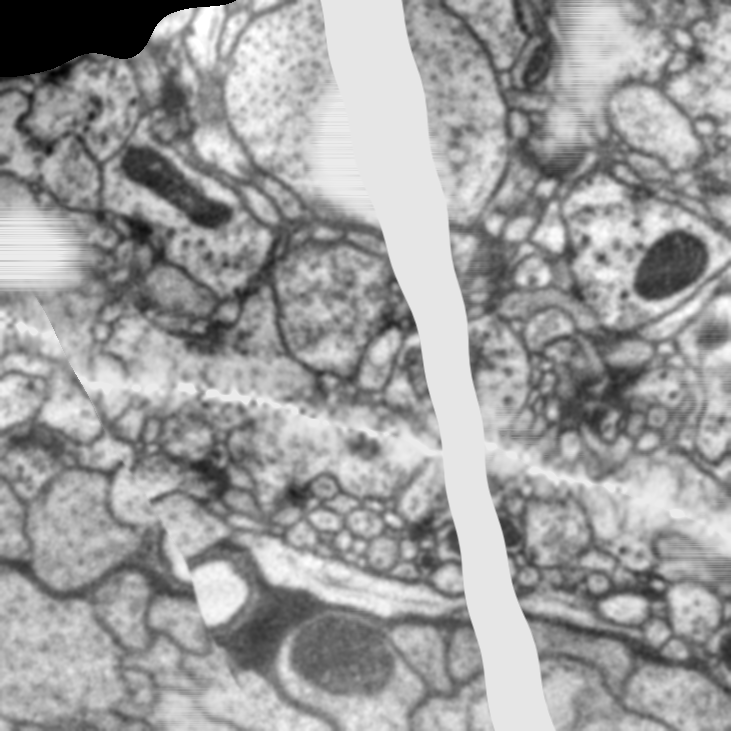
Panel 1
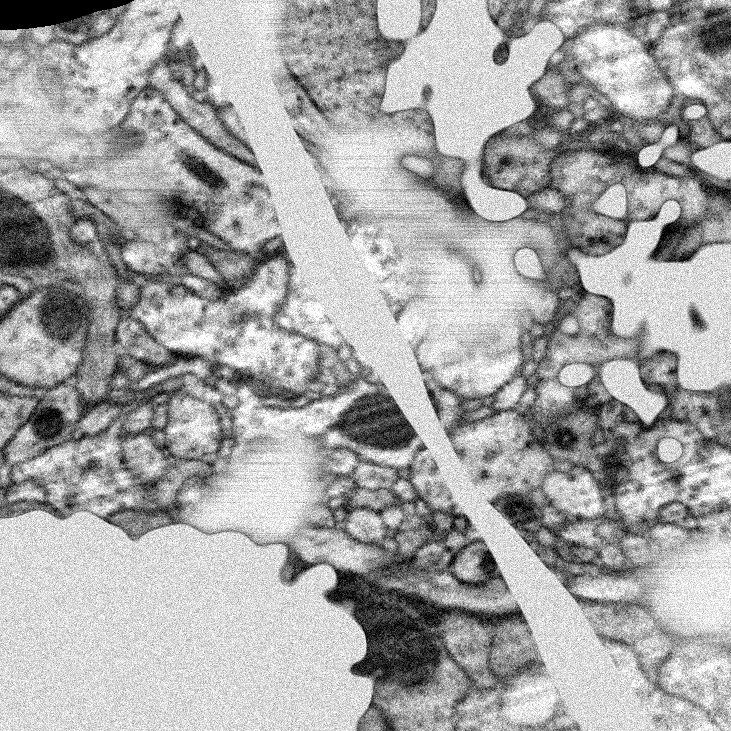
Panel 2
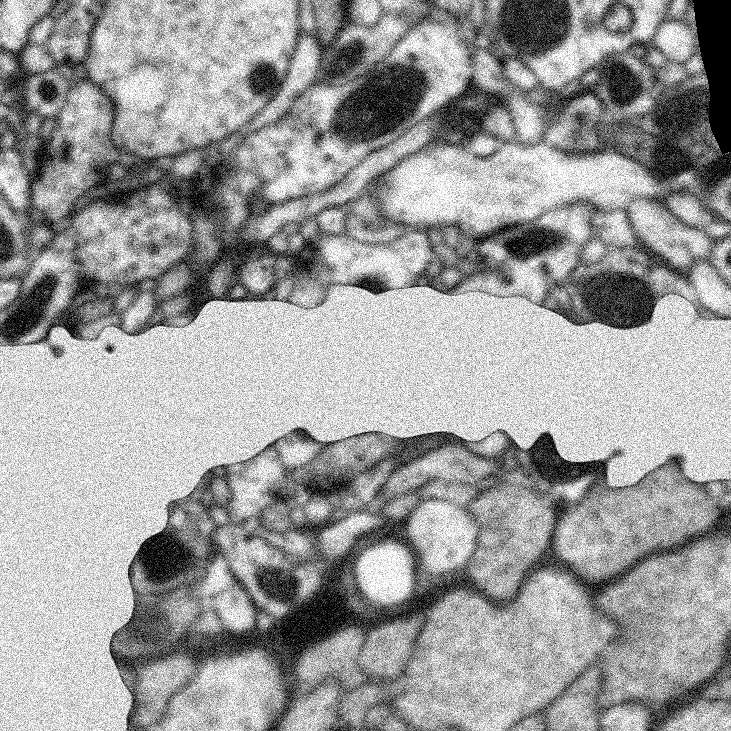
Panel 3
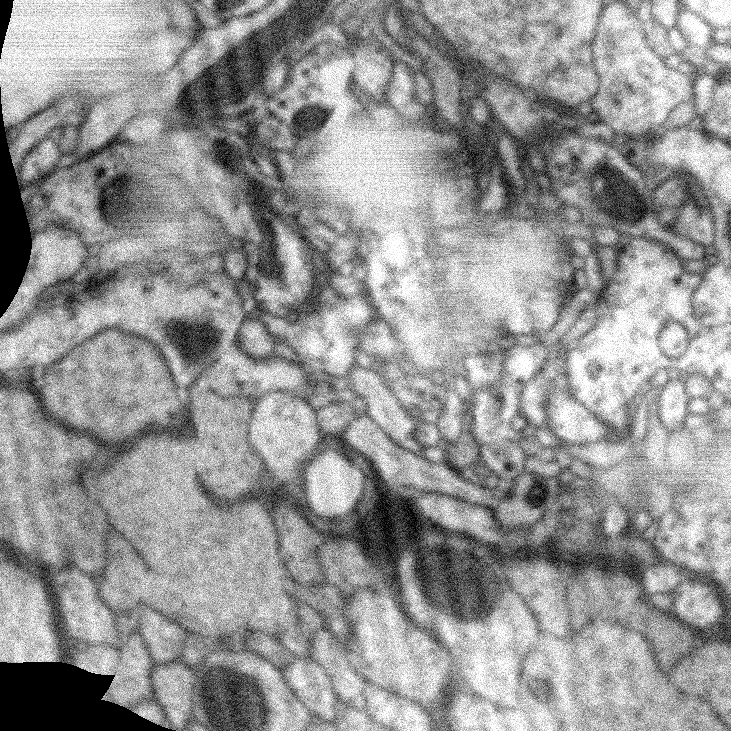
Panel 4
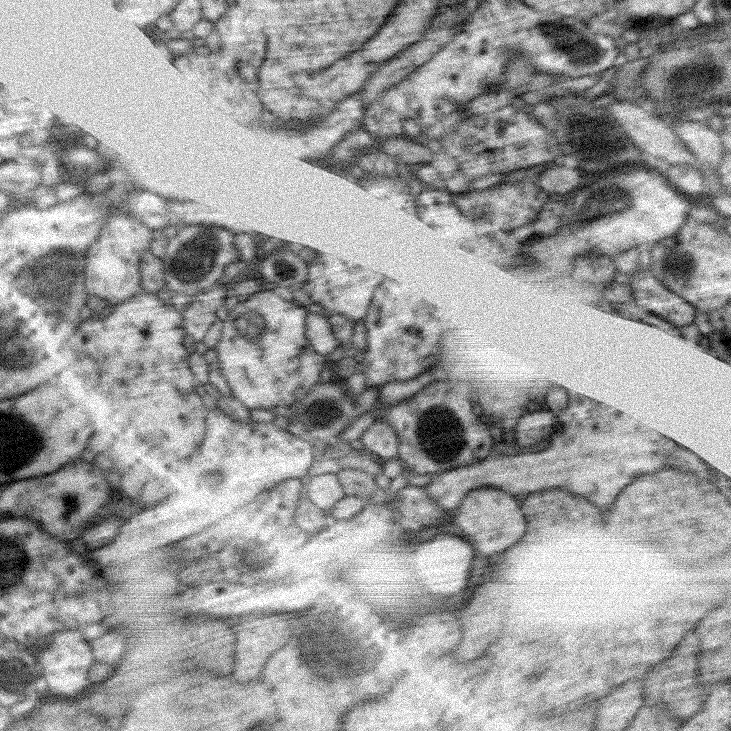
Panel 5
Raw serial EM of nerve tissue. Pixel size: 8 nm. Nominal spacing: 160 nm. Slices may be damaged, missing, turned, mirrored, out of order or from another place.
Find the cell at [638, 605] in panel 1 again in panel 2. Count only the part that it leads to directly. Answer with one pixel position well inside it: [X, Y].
[621, 587]

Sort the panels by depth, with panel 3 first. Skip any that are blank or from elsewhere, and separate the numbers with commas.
3, 4, 5, 2, 1

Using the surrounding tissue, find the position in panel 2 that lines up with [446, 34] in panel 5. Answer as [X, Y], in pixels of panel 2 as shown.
[220, 135]

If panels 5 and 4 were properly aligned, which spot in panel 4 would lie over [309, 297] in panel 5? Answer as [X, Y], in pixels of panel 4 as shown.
[484, 212]

